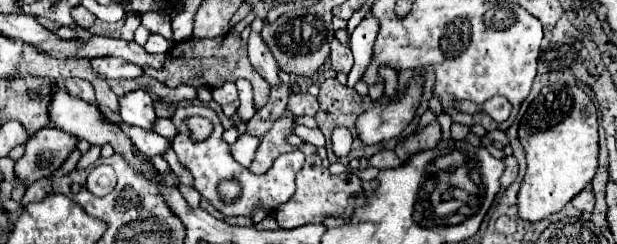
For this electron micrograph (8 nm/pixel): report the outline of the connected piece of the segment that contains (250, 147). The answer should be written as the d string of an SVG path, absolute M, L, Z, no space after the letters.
M242 134L234 144L230 144L230 150L232 150L233 158L242 166L248 168L252 158L254 158L254 152L258 148L260 140L250 136L250 134Z

